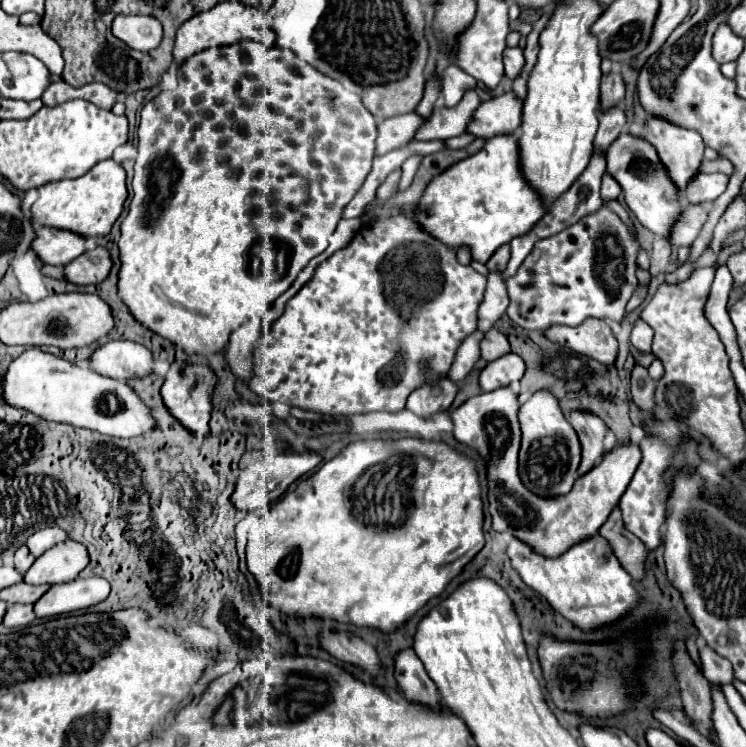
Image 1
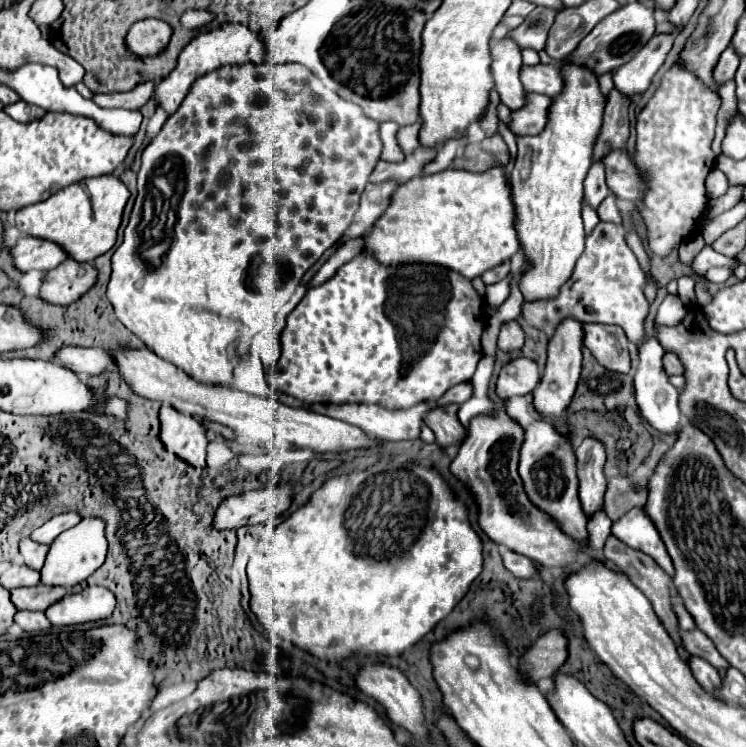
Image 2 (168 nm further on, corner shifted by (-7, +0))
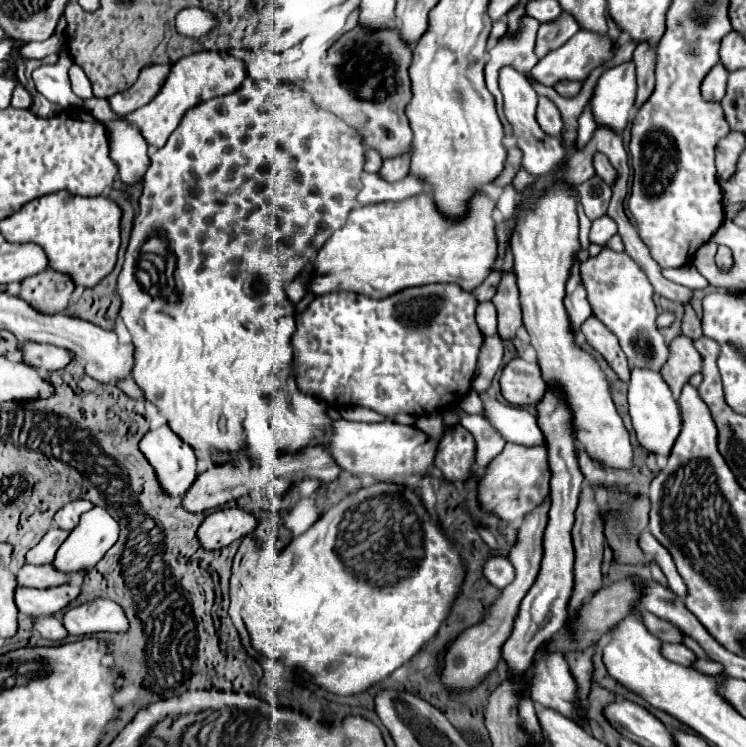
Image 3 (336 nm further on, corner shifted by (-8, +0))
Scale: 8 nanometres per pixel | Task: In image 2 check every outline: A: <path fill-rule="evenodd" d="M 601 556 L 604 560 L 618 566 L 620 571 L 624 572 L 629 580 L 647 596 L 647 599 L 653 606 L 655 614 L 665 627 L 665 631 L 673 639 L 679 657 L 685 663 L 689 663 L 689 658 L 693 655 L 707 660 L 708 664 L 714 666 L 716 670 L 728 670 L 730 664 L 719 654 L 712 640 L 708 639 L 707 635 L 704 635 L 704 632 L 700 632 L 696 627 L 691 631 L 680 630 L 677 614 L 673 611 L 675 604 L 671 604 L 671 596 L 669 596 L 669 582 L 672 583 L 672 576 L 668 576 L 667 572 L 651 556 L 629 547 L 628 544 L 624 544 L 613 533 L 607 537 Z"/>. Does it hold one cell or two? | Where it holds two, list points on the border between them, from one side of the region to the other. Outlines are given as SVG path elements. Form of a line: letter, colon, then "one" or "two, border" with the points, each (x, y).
A: two, border (680, 630), (679, 634), (682, 645), (692, 654)

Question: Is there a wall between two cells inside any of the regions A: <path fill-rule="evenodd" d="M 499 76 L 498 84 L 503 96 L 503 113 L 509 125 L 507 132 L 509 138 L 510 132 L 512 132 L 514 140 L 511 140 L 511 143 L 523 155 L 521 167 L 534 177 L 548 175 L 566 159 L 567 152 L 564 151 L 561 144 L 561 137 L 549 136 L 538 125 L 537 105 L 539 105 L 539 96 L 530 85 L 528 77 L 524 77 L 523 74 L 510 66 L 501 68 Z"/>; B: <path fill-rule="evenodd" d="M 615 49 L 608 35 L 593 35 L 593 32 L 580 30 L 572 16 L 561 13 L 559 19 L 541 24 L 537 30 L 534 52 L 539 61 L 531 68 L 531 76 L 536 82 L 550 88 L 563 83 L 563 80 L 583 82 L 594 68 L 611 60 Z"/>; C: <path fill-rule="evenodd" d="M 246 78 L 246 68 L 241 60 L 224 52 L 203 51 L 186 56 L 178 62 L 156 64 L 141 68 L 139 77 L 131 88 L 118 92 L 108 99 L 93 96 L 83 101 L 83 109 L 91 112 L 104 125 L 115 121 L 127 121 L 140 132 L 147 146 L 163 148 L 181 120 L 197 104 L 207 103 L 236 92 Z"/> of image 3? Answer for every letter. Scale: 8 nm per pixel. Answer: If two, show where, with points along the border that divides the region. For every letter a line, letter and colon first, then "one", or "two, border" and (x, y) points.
A: one
B: two, border (579, 30), (559, 46), (539, 59)
C: two, border (173, 65), (161, 88), (148, 103), (121, 114), (111, 109), (107, 99)

